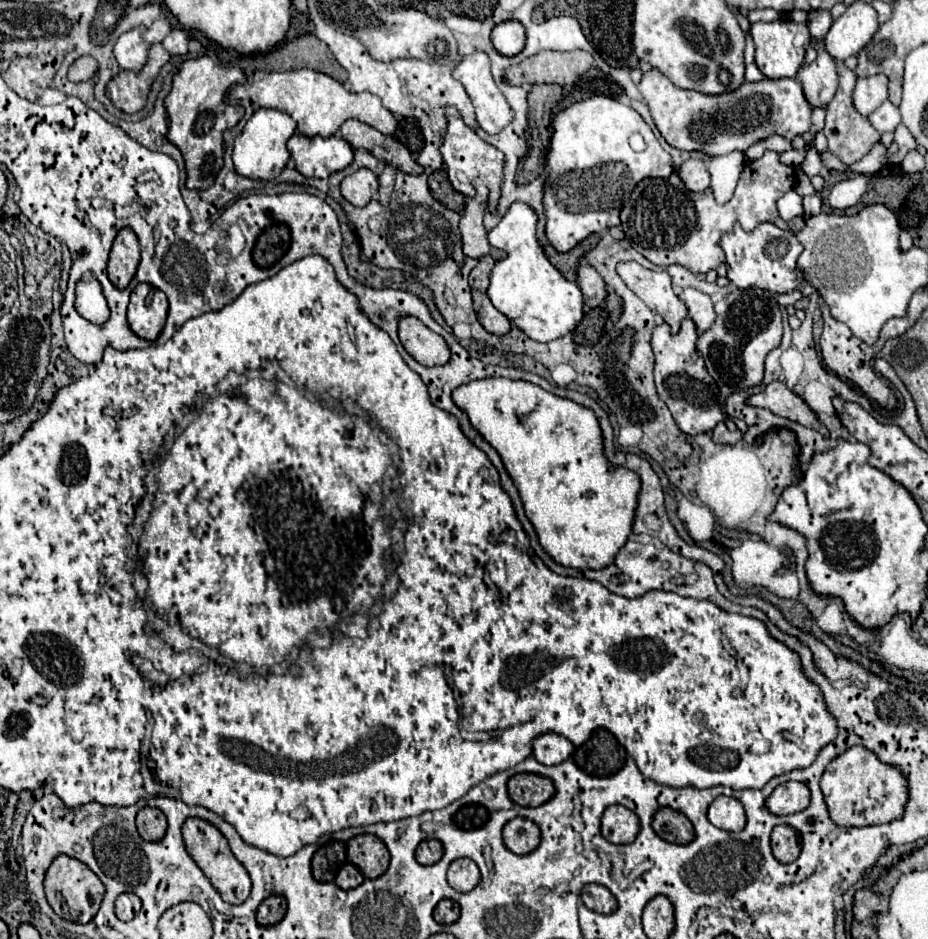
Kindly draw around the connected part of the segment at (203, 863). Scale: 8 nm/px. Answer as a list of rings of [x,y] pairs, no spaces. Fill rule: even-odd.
[[[188,818],[184,822],[182,834],[184,834],[188,854],[194,858],[194,862],[204,872],[204,876],[210,880],[210,884],[220,892],[222,900],[228,904],[242,904],[250,896],[252,882],[250,882],[246,868],[232,856],[232,850],[228,848],[228,842],[218,832],[218,828],[214,828],[212,824],[208,824],[200,818]]]

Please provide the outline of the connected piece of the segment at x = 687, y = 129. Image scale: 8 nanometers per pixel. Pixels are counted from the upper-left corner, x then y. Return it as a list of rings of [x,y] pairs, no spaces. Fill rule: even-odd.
[[[648,68],[646,72],[642,72],[638,90],[642,92],[646,104],[650,106],[650,114],[652,114],[654,124],[658,126],[660,134],[666,138],[666,142],[670,146],[680,148],[680,150],[702,150],[710,156],[720,156],[720,154],[730,154],[734,150],[744,152],[752,144],[766,140],[770,134],[780,134],[780,136],[792,140],[794,136],[800,136],[810,130],[812,104],[806,100],[798,78],[780,78],[780,80],[764,78],[762,82],[756,82],[756,84],[744,82],[734,92],[726,92],[720,96],[704,96],[700,92],[680,90],[658,68]]]

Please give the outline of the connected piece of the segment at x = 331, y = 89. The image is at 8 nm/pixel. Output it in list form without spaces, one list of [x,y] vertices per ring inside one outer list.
[[[300,68],[290,72],[270,72],[270,74],[265,71],[257,73],[260,73],[260,79],[252,84],[237,85],[232,88],[228,99],[230,101],[248,99],[262,108],[276,108],[276,110],[288,112],[298,122],[298,132],[304,136],[318,136],[318,134],[334,136],[344,124],[344,120],[348,118],[360,120],[384,134],[394,134],[398,128],[394,114],[382,106],[378,96],[370,92],[360,92],[360,94],[348,92],[346,82],[342,83],[342,86],[338,80],[334,80],[328,74],[322,74],[310,68]]]

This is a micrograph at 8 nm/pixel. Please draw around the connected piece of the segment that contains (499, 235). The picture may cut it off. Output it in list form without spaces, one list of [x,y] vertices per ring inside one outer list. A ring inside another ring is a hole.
[[[514,202],[506,216],[498,222],[496,228],[488,232],[488,240],[494,248],[504,250],[508,256],[496,262],[488,296],[496,310],[508,316],[522,332],[526,332],[536,342],[550,342],[560,336],[566,336],[582,320],[584,298],[576,282],[568,282],[560,270],[546,258],[538,236],[536,236],[538,216],[534,208],[526,202]]]

